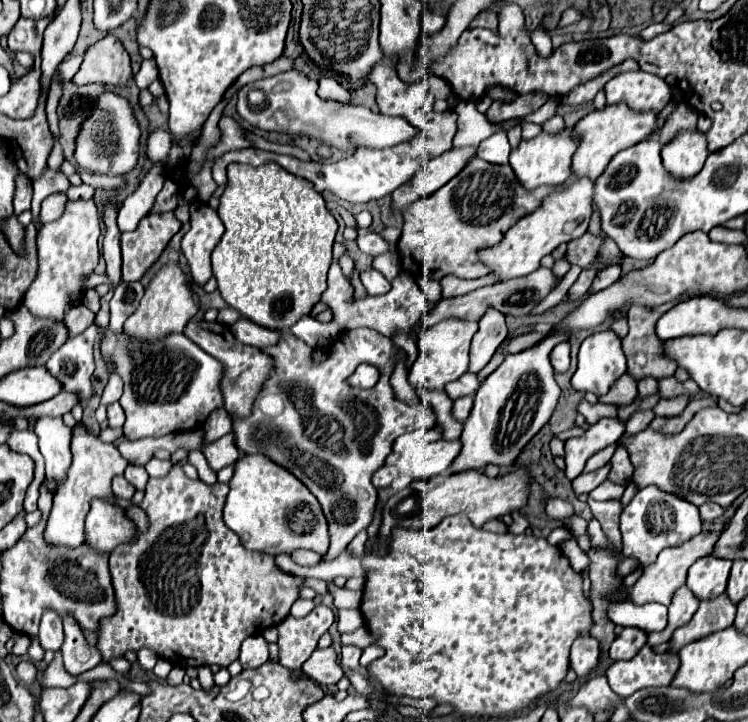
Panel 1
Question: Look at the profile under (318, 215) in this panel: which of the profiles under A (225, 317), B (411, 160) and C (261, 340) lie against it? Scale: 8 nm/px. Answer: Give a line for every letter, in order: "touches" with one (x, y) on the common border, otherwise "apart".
A: touches (235, 309)
B: touches (277, 165)
C: touches (261, 325)

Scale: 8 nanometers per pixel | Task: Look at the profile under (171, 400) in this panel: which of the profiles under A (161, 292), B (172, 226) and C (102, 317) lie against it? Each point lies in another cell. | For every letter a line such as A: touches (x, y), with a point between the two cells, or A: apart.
A: touches (141, 338)
B: touches (130, 281)
C: touches (109, 307)

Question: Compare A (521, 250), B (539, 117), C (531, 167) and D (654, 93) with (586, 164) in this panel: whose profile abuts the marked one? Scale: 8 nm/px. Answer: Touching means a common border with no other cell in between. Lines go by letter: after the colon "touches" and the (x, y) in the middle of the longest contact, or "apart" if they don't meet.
A: touches (584, 176)
B: apart
C: touches (575, 151)
D: touches (632, 107)

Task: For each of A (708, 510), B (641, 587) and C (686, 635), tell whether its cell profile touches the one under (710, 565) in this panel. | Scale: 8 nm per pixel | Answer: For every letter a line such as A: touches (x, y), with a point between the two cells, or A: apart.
A: apart
B: touches (693, 563)
C: touches (714, 597)

